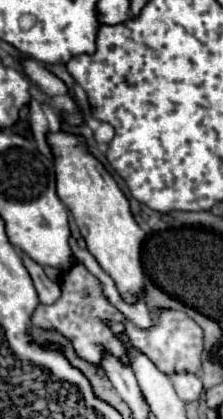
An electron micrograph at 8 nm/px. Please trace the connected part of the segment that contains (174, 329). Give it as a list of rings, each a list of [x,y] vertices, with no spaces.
[[[161,311],[159,319],[151,329],[137,329],[131,321],[127,321],[127,333],[131,333],[131,341],[147,353],[147,357],[157,365],[159,371],[171,375],[173,371],[199,371],[199,361],[201,361],[201,351],[203,351],[203,331],[199,325],[187,317],[187,313],[179,311]]]

